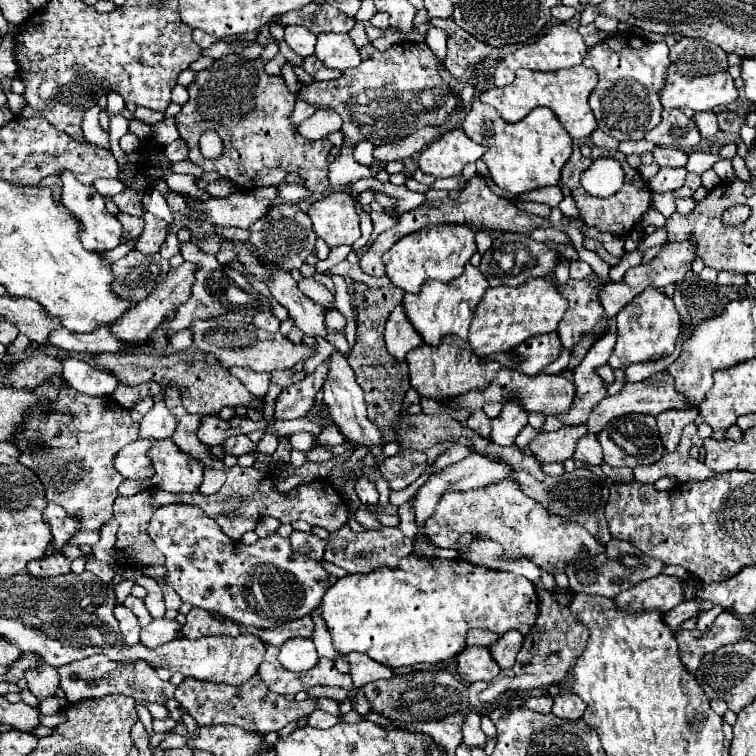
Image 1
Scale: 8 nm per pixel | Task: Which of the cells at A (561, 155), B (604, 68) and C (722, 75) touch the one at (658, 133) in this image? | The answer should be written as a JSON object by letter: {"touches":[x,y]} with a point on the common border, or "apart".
{"A":"apart","B":{"touches":[655,125]},"C":{"touches":[672,109]}}

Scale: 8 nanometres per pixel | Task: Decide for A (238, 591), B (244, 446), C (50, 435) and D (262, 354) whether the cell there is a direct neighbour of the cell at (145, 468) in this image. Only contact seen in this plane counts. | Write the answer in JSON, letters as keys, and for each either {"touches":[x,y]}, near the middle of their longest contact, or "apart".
{"A":"apart","B":"apart","C":{"touches":[116,454]},"D":"apart"}

